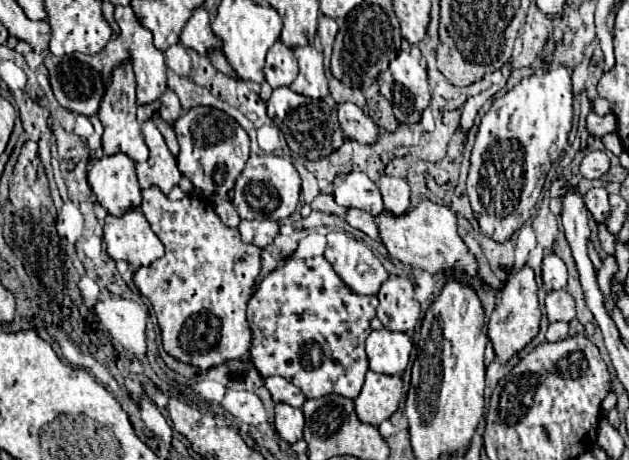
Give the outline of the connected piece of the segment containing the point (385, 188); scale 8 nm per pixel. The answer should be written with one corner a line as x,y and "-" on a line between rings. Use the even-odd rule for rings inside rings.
382,177
378,181
378,189
384,201
384,211
394,215
394,217
402,217
410,211
410,187
406,183
406,179
398,179
398,177

